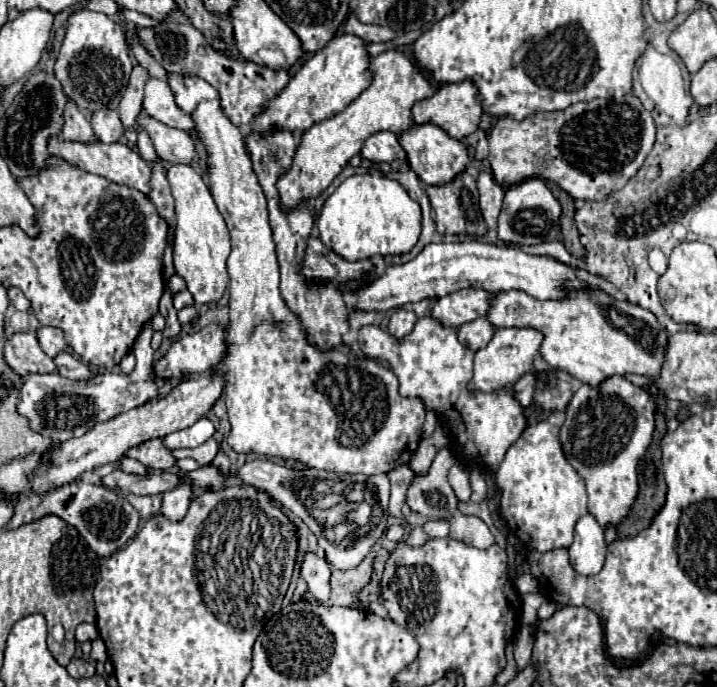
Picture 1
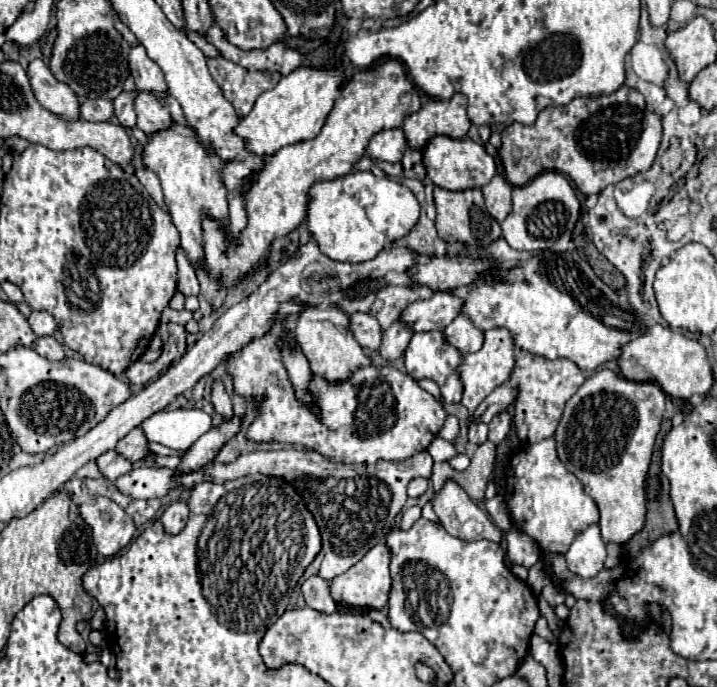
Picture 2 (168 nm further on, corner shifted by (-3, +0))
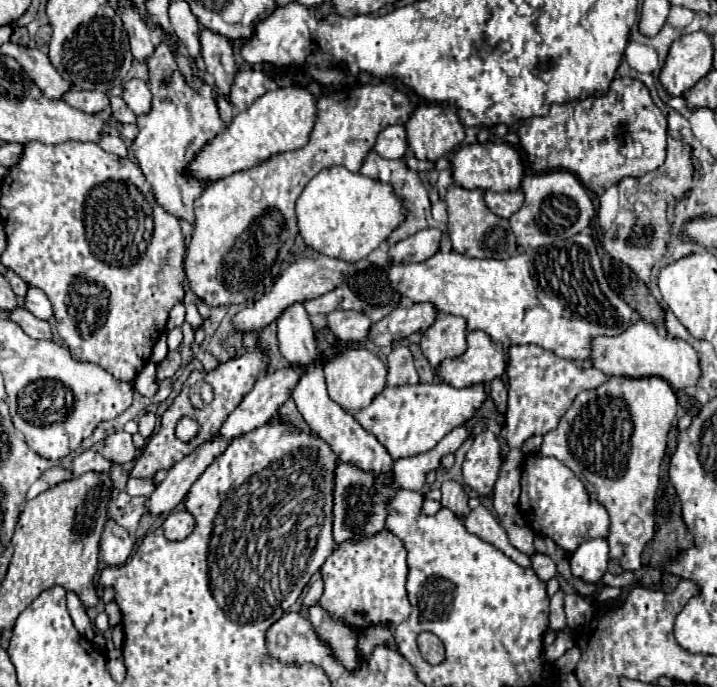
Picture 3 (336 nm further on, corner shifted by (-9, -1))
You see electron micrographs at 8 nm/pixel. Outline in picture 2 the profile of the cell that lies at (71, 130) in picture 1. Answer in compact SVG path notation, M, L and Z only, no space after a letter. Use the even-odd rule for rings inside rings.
M33 60L28 66L27 74L36 100L46 110L70 122L80 118L80 104L76 94L66 84L58 82L42 60Z

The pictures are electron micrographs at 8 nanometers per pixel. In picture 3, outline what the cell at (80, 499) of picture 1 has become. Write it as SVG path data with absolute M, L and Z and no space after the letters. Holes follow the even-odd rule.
M108 519L106 529L102 533L102 541L100 541L100 551L102 551L104 563L110 567L124 565L132 553L132 547L134 547L134 541L128 535L128 531L122 529L120 525L116 525L112 519Z

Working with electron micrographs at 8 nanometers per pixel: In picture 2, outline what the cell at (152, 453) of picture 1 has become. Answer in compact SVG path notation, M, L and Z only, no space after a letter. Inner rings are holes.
M134 428L130 430L118 444L116 444L116 452L122 454L124 458L128 458L130 462L140 462L146 460L150 450L148 450L148 440L142 432L142 428Z

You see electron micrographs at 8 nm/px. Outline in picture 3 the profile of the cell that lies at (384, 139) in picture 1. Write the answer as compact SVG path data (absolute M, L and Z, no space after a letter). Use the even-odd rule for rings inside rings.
M402 125L384 127L374 143L374 151L384 159L400 159L408 149L406 131Z

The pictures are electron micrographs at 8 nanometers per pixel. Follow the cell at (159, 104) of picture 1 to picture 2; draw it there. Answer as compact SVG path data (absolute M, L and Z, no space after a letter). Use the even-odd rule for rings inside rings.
M136 46L130 48L130 72L134 76L136 82L136 90L140 92L150 92L154 96L158 96L160 100L164 100L168 96L168 88L162 76L162 70L146 56L144 46Z

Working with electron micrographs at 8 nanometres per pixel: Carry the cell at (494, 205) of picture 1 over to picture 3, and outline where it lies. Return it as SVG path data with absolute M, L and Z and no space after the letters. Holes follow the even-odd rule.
M520 189L518 191L506 191L506 193L486 191L484 193L484 201L486 201L486 205L488 205L488 209L492 213L496 213L498 217L508 219L524 203L524 193Z

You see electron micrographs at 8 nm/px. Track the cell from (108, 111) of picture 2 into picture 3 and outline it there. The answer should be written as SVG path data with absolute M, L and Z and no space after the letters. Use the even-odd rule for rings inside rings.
M70 89L62 97L68 105L84 111L84 113L100 113L104 107L108 107L108 95L104 93L92 93L92 91L74 91Z

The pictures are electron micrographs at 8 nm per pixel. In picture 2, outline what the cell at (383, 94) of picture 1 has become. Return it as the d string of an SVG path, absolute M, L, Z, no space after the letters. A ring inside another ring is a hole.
M386 58L370 68L356 70L350 82L342 88L342 94L328 114L322 132L312 140L284 146L256 176L256 182L252 184L246 200L248 226L238 236L238 240L234 240L230 234L224 234L220 222L204 218L204 254L210 276L222 276L228 286L238 284L242 274L250 272L262 258L268 256L270 242L274 238L286 236L306 218L306 204L310 202L310 188L314 184L346 176L364 156L366 144L374 134L386 128L400 128L402 120L408 114L418 112L420 106L420 92L410 82L404 66L398 60Z

